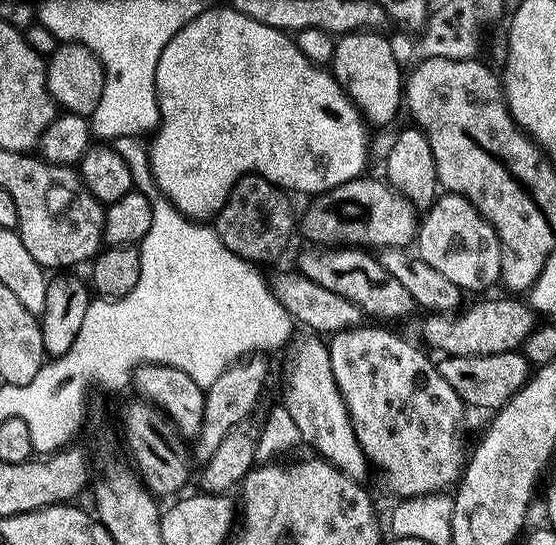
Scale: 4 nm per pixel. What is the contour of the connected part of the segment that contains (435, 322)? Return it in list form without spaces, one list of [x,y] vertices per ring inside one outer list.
[[[518,297],[499,298],[496,302],[479,302],[476,306],[471,306],[467,311],[461,313],[428,313],[427,319],[423,322],[423,336],[428,344],[437,350],[444,350],[447,354],[456,354],[456,359],[466,360],[474,354],[495,354],[518,351],[524,340],[529,336],[529,332],[537,325],[536,311],[532,310],[526,301],[518,302]]]

